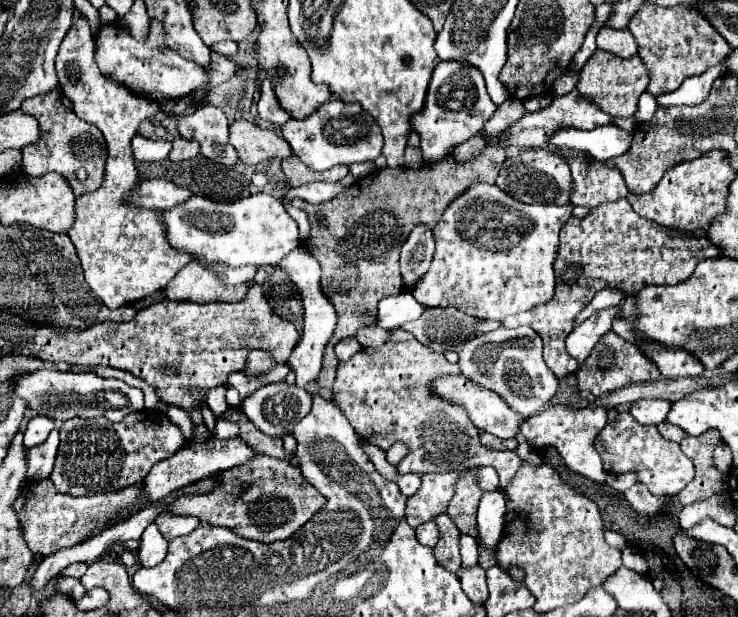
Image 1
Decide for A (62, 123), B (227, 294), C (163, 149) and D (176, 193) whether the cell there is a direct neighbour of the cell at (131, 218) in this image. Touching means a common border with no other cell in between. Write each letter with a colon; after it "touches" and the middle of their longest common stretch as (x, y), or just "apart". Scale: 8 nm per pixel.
A: touches (98, 130)
B: touches (208, 268)
C: touches (131, 148)
D: touches (140, 206)

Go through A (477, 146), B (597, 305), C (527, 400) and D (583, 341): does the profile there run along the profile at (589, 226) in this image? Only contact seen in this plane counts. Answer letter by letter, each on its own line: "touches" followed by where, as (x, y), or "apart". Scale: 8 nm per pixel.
A: apart
B: touches (594, 297)
C: touches (542, 345)
D: touches (568, 351)

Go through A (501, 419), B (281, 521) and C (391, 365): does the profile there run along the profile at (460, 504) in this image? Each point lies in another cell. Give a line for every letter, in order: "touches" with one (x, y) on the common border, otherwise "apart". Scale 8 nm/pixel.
A: apart
B: apart
C: touches (468, 467)

